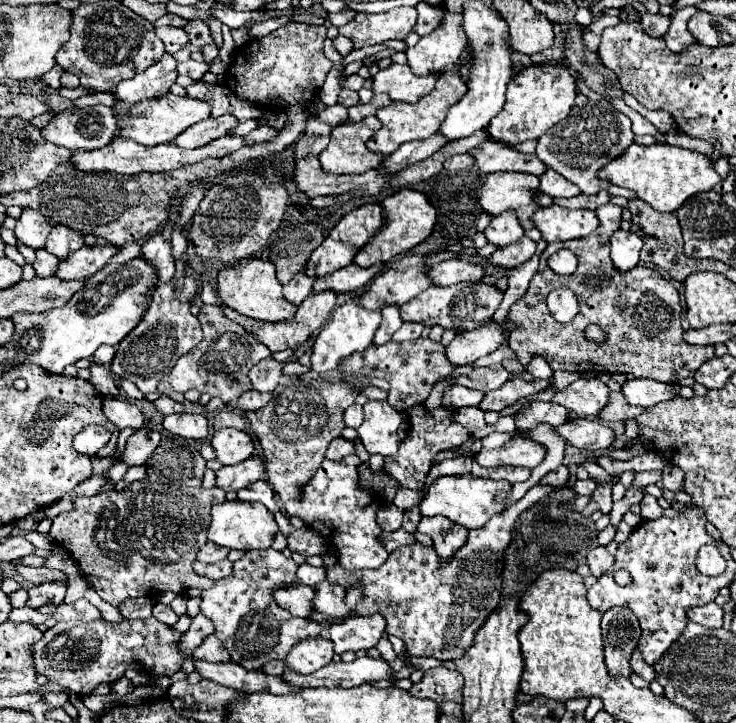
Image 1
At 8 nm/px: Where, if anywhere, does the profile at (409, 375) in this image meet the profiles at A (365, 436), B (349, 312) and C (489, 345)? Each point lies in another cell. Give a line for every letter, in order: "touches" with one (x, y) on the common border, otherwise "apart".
A: touches (394, 407)
B: touches (353, 354)
C: touches (447, 359)

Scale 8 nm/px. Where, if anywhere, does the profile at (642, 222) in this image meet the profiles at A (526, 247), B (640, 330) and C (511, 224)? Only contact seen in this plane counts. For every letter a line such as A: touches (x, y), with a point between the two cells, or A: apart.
A: apart
B: touches (659, 270)
C: apart

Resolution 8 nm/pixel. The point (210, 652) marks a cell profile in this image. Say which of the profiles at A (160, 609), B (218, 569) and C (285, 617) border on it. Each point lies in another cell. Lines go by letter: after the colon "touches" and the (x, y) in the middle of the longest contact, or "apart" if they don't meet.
A: apart
B: apart
C: touches (223, 646)

